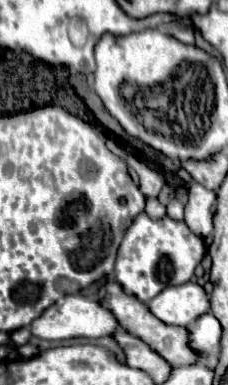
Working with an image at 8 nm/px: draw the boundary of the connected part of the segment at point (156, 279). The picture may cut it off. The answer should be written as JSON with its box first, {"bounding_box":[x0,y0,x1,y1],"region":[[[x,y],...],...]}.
{"bounding_box":[115,212,205,304],"region":[[[141,212],[127,228],[119,246],[115,260],[115,278],[127,294],[133,294],[143,304],[147,304],[163,288],[189,282],[205,254],[205,240],[199,234],[191,232],[183,220],[173,220],[169,216],[153,220]]]}

